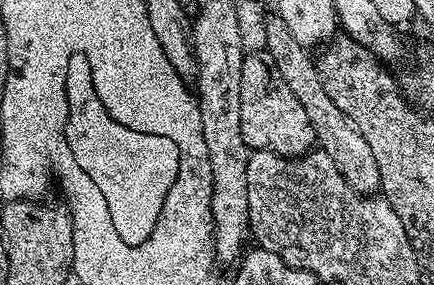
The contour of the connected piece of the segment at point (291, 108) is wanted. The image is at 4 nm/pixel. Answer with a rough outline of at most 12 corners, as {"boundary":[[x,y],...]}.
{"boundary":[[272,56],[243,60],[240,127],[251,151],[301,158],[312,120]]}

